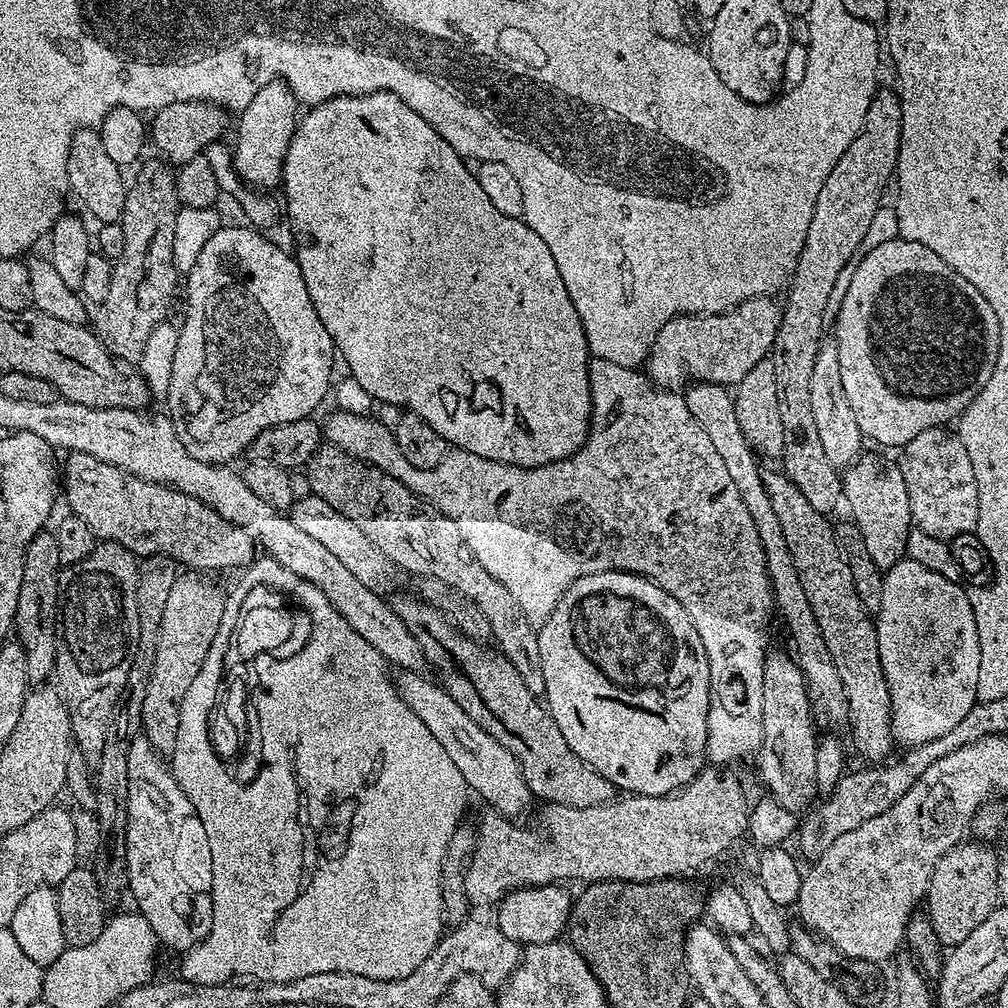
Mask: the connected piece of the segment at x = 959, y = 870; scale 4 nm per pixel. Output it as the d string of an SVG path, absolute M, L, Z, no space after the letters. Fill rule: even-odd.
M961 842L955 844L949 852L942 854L942 858L934 865L934 874L928 883L926 897L926 915L928 921L934 926L934 934L938 934L941 945L951 946L958 942L966 942L966 937L971 934L981 922L986 922L990 914L997 908L1000 896L1000 864L991 852L989 845L984 842Z

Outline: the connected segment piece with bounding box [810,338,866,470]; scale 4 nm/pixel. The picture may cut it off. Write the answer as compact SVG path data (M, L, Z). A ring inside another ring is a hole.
M828 338L821 343L818 358L814 358L814 370L810 373L810 410L814 414L814 423L818 429L818 438L826 458L837 470L843 470L861 455L865 436L860 433L858 418L846 399L846 390L842 390L842 366L838 366L838 350L835 339Z

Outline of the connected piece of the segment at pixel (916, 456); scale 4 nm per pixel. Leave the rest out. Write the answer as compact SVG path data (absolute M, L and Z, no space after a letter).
M944 426L922 430L922 434L904 445L898 463L906 482L906 494L910 494L913 525L936 539L950 542L958 534L976 531L978 482L966 446L962 446L955 431L948 431L952 430Z

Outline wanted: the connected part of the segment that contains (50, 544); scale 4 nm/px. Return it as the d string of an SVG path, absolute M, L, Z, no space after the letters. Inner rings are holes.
M45 530L38 533L26 546L22 562L22 586L18 590L18 606L14 621L14 636L26 654L26 670L29 681L32 682L47 681L44 679L53 675L56 666L56 595L61 571L55 531Z

